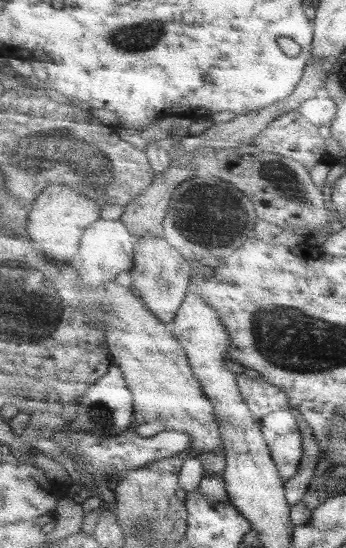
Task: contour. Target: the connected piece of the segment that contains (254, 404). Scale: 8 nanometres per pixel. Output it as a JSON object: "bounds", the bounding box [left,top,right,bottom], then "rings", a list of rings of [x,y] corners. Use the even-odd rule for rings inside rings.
{"bounds":[238,370,293,423],"rings":[[[248,370],[238,376],[243,396],[259,423],[272,412],[293,409],[287,390],[270,383],[260,373]]]}

